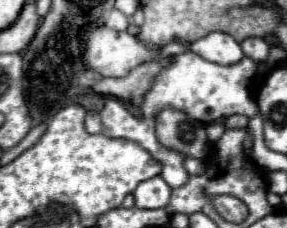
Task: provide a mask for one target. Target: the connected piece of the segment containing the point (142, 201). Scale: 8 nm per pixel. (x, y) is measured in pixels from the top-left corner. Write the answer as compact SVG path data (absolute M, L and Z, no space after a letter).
M152 177L148 181L142 181L134 191L136 207L138 209L162 209L168 205L170 191L172 189L166 185L166 181L162 181L162 177Z

